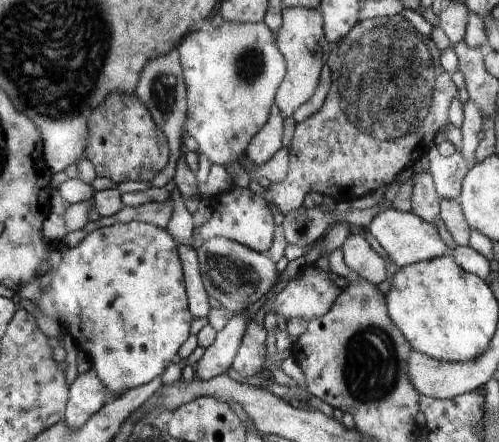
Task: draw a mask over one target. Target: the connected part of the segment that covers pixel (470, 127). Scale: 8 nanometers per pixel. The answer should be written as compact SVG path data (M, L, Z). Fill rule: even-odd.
M468 100L463 105L463 117L458 121L458 124L463 135L463 146L460 153L464 156L470 169L470 167L476 164L474 152L479 144L478 133L483 131L481 111L477 108L476 104Z

